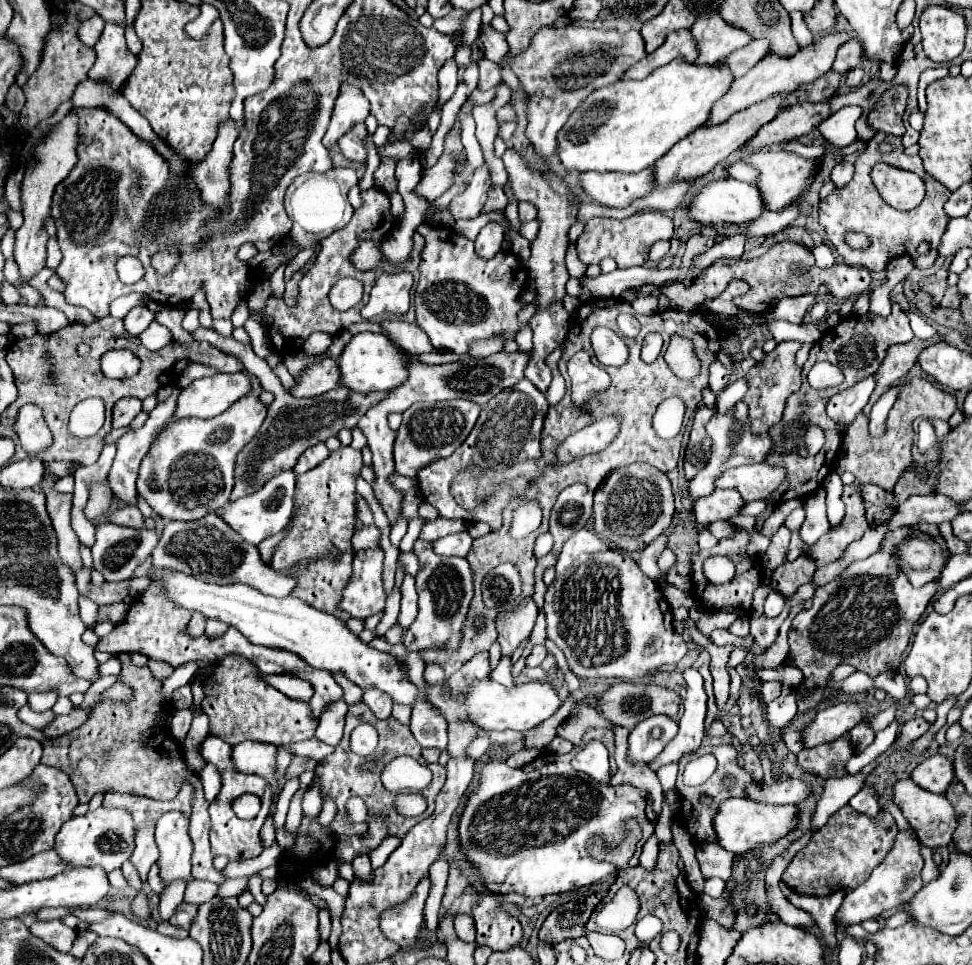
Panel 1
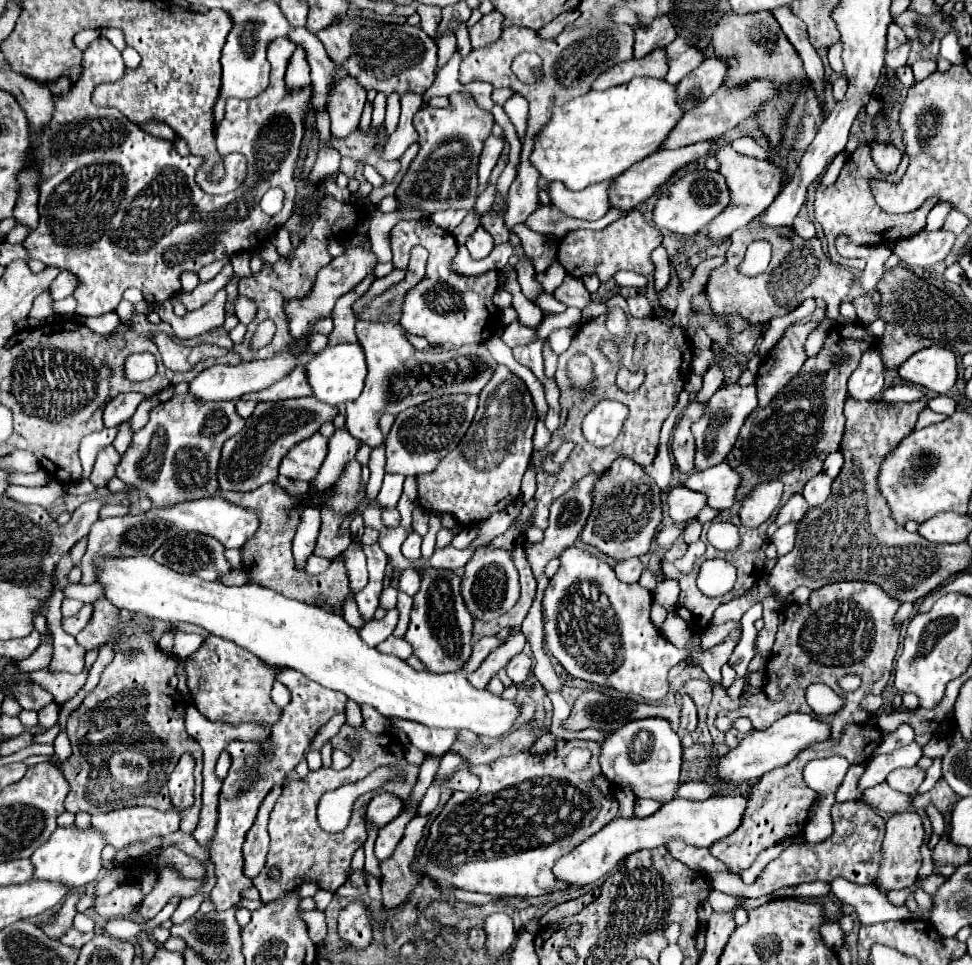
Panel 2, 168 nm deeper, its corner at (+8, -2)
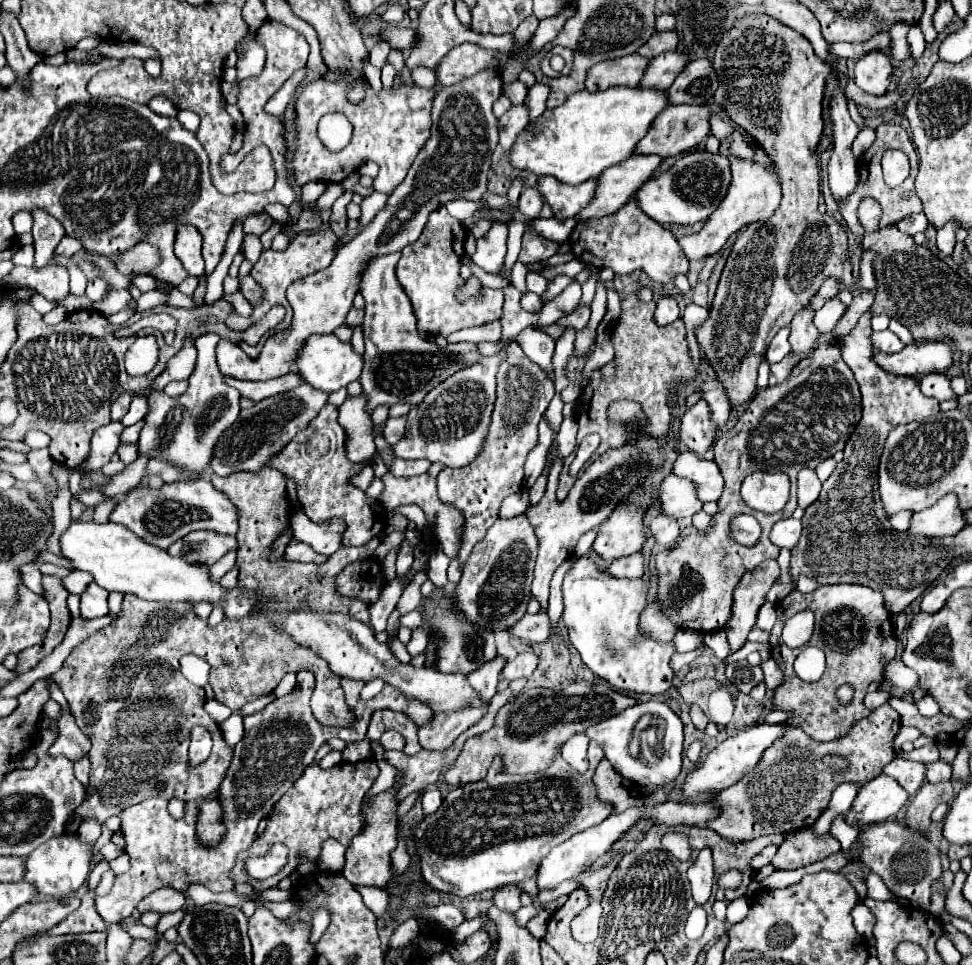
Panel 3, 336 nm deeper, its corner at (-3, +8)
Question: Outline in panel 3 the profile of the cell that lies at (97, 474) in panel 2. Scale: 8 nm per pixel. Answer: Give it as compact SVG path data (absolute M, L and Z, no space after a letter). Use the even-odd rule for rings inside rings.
M109 422L107 426L95 430L93 438L91 438L91 452L87 456L87 460L83 462L83 466L87 470L101 470L109 458L117 452L119 446L119 436L123 432L123 424L121 422Z

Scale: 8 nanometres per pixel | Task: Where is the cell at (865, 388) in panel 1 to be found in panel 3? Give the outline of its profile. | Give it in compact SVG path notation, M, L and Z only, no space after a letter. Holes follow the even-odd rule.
M891 330L873 332L871 340L873 340L873 346L879 348L881 352L899 352L899 350L903 350L903 346L905 346Z

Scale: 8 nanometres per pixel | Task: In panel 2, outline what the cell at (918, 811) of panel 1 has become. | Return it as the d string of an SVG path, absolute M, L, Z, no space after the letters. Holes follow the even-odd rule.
M886 782L866 788L864 790L864 802L870 804L874 810L882 810L882 812L892 812L892 814L904 814L910 810L912 804L912 796L892 790Z

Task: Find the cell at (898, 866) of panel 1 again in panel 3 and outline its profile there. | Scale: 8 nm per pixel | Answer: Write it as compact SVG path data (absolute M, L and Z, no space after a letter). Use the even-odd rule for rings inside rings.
M951 780L947 782L925 782L915 800L911 802L909 810L907 810L907 826L919 834L927 834L929 826L931 826L931 812L937 804L941 802L951 802L953 800L953 784Z

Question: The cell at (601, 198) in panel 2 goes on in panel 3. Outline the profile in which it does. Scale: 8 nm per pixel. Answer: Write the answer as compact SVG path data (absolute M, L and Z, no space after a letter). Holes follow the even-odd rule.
M543 176L537 180L537 190L541 198L551 206L553 216L557 220L565 220L577 216L577 212L591 202L595 180L587 180L577 186L567 186L559 184L557 180L551 180L551 176Z

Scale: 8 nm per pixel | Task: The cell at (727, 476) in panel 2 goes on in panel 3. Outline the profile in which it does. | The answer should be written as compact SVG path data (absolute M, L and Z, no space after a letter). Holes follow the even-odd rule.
M681 452L673 464L673 474L695 484L701 502L717 502L723 492L723 476L715 460L699 458L693 452Z

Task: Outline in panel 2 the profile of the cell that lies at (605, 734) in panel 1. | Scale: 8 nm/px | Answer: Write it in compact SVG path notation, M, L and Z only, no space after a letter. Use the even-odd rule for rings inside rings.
M572 740L562 750L548 754L516 754L494 760L484 766L470 766L470 772L480 778L480 788L476 792L454 792L446 802L442 812L432 822L428 840L418 858L418 870L428 874L438 882L442 892L452 888L462 888L468 892L482 892L492 896L542 896L550 892L566 890L570 884L552 874L552 866L558 858L572 852L580 842L602 830L614 820L618 810L618 800L610 794L602 794L592 778L602 774L598 764L600 744L594 740ZM584 746L592 750L590 766L582 772L568 772L564 768L564 756L574 748Z

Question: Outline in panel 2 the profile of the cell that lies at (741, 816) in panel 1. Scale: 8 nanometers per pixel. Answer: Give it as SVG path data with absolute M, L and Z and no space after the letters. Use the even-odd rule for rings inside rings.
M740 794L738 796L712 796L704 802L690 802L690 800L674 798L672 802L662 804L662 808L648 818L614 818L608 826L604 826L592 838L582 842L576 850L560 858L554 866L554 874L574 886L592 884L598 878L610 874L634 850L658 848L674 838L680 838L692 846L710 848L714 842L738 830L738 826L742 824L746 804L748 800Z

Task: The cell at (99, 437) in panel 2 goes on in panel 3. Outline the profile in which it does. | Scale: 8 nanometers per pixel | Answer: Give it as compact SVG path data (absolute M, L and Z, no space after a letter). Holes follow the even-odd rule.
M135 396L135 398L131 400L129 412L125 414L125 418L123 418L121 422L123 422L125 426L131 426L131 424L143 420L145 414L147 414L147 398L145 398L145 396Z

